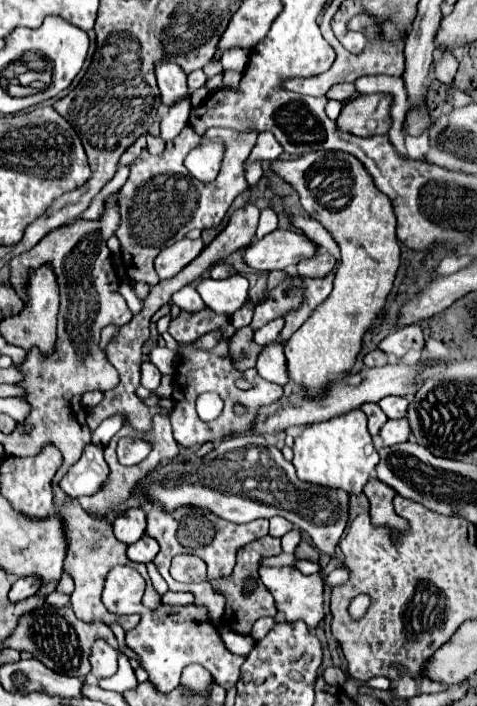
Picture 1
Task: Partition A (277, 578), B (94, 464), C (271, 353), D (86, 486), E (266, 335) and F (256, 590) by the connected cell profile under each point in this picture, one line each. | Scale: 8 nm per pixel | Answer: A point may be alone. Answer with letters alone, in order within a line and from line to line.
A
B D
C
E
F

